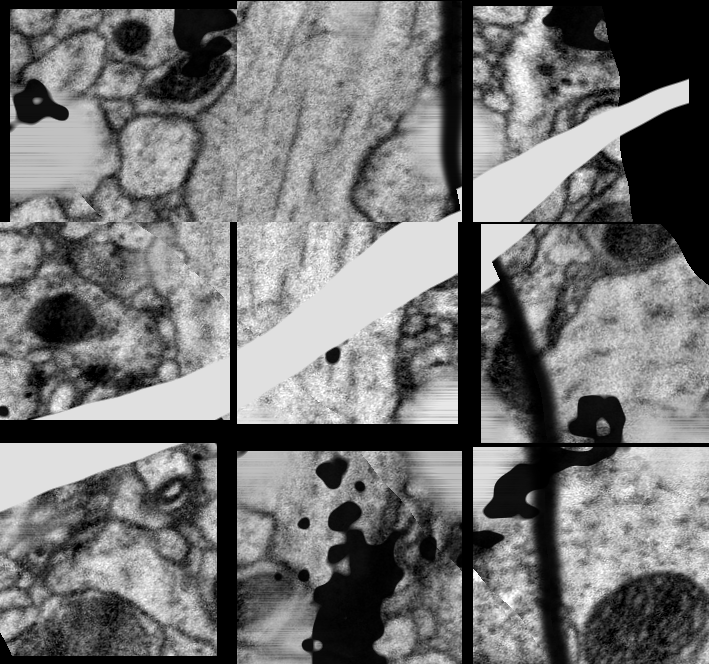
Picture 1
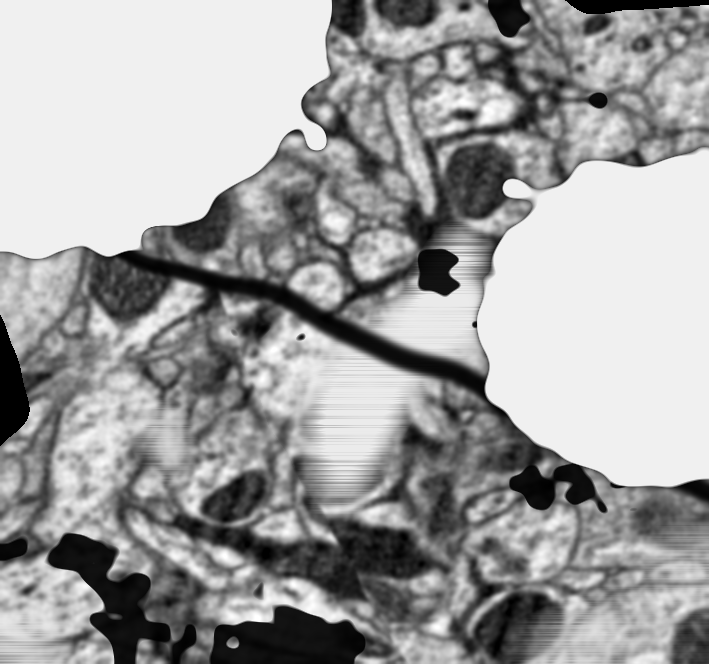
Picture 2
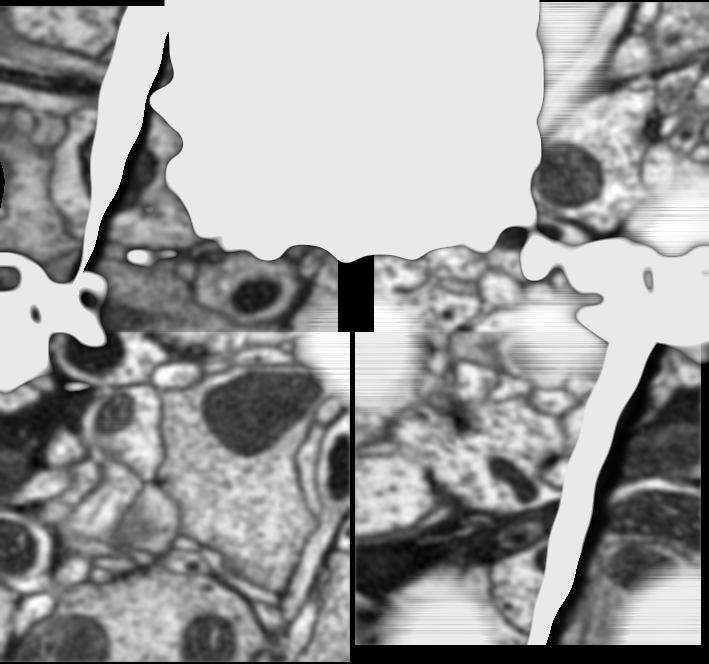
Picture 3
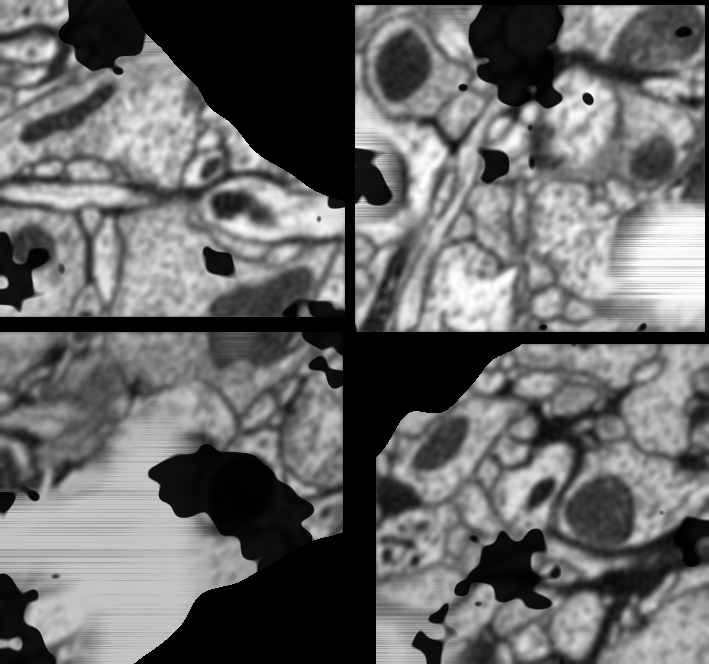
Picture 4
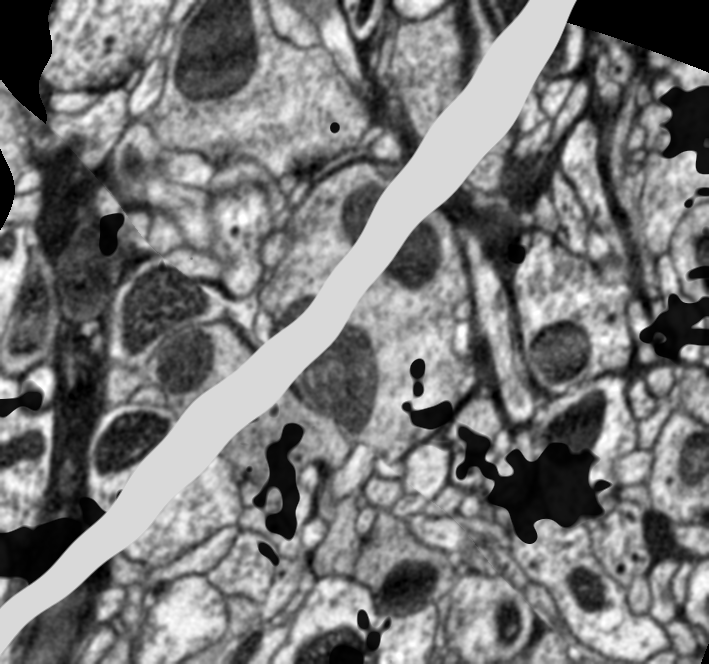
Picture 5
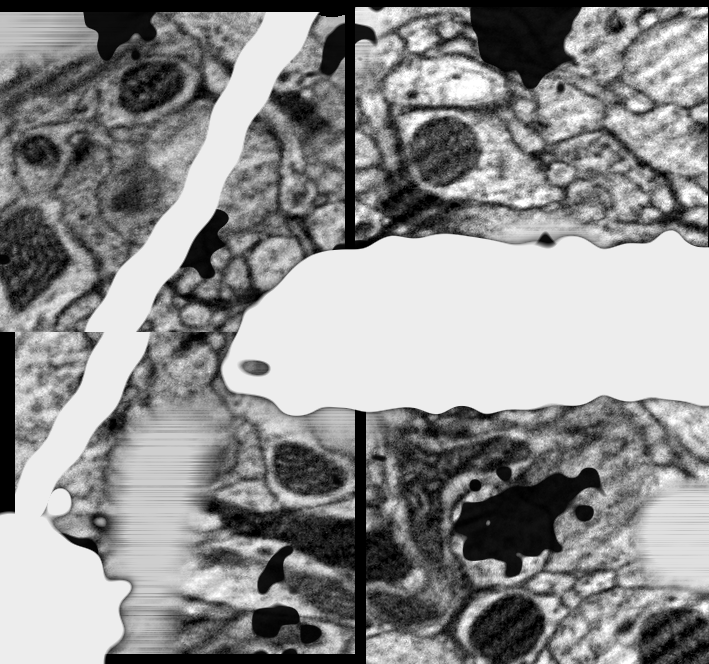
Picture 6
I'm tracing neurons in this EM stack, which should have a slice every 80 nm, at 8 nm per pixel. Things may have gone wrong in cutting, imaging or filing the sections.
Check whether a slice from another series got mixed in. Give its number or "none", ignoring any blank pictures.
1

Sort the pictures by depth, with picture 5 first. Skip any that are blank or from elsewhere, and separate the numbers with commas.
5, 3, 4, 2, 6

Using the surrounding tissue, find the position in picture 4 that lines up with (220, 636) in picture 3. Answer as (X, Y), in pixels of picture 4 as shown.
(44, 240)

